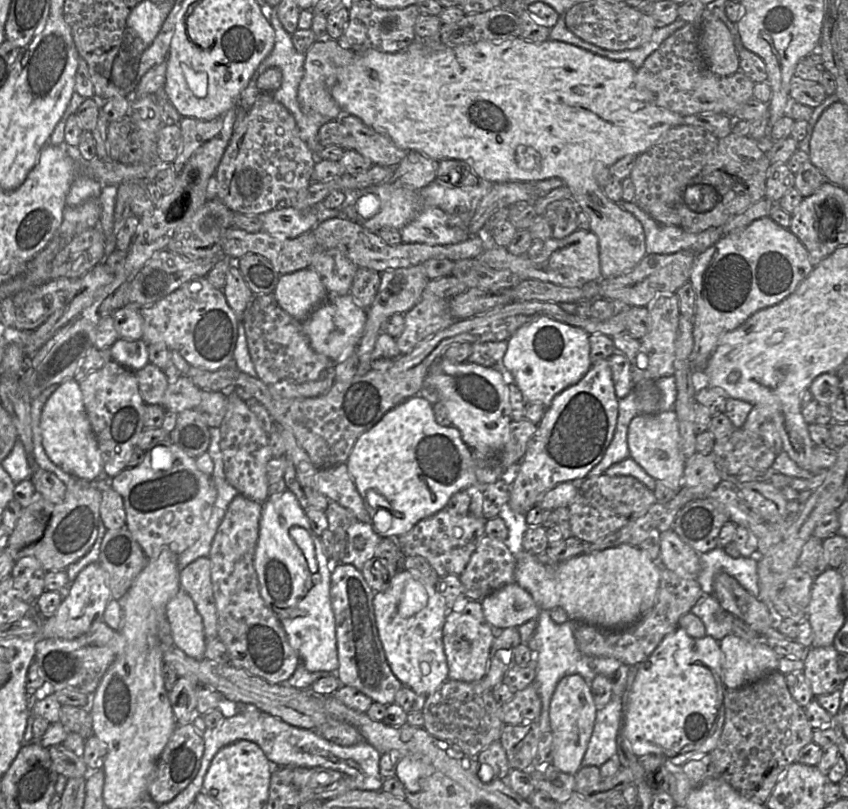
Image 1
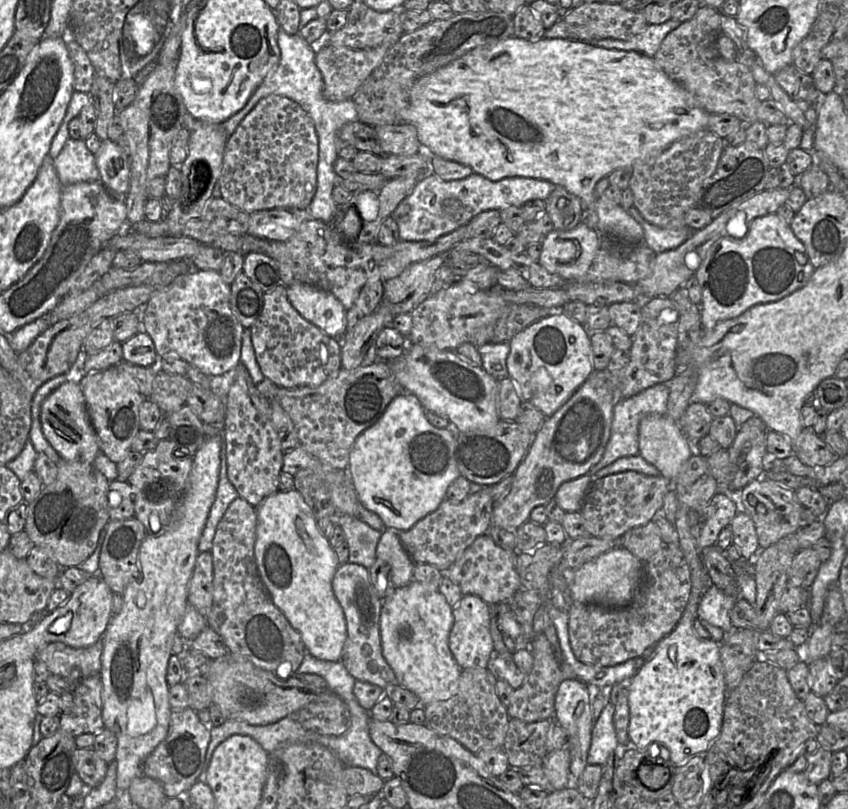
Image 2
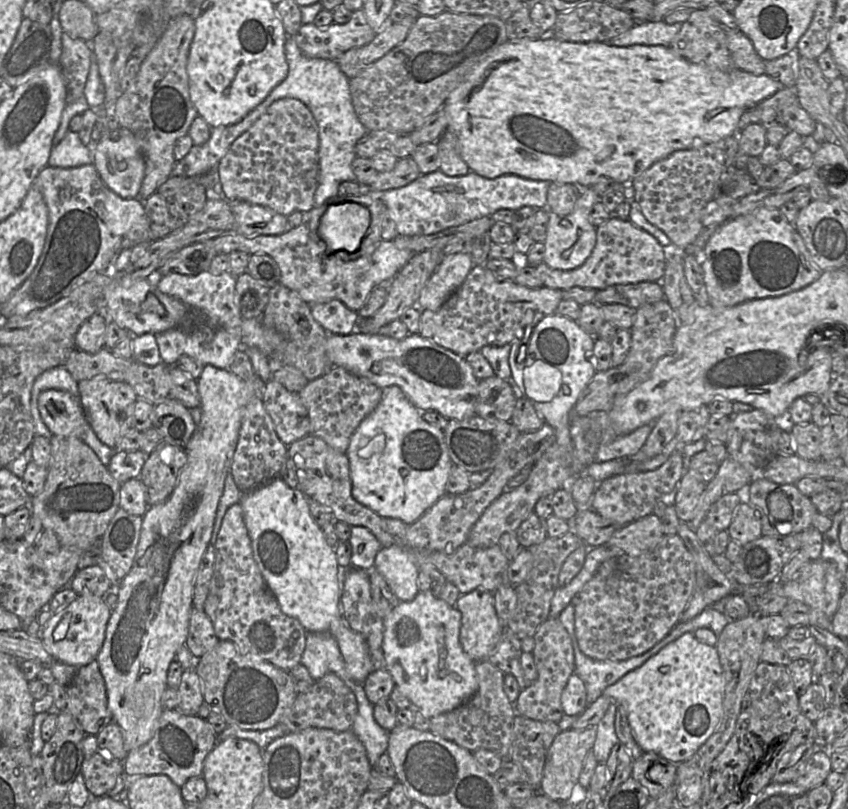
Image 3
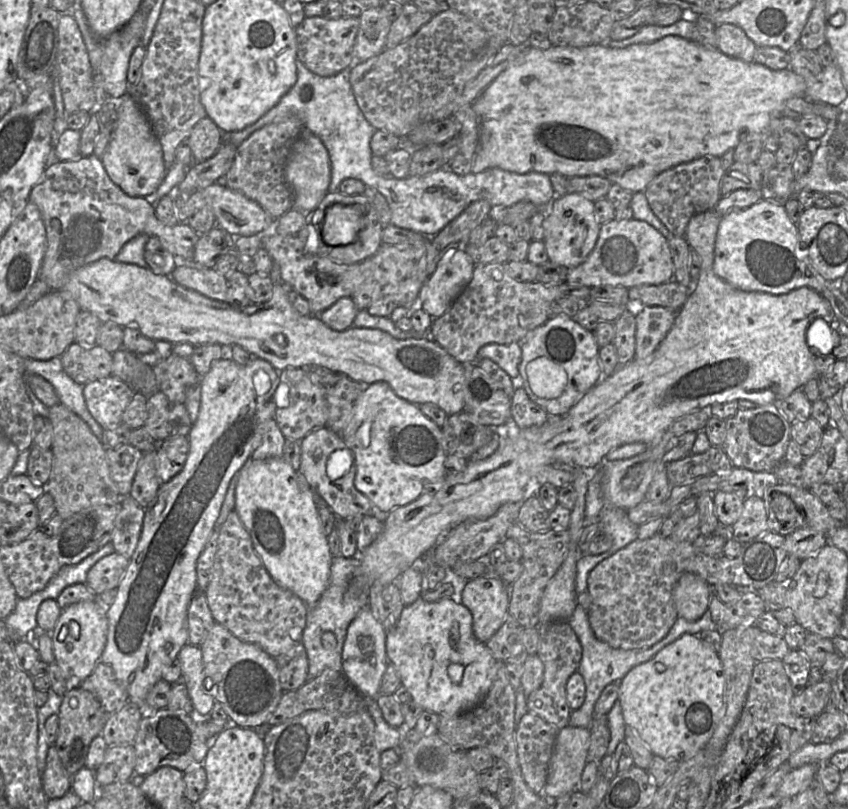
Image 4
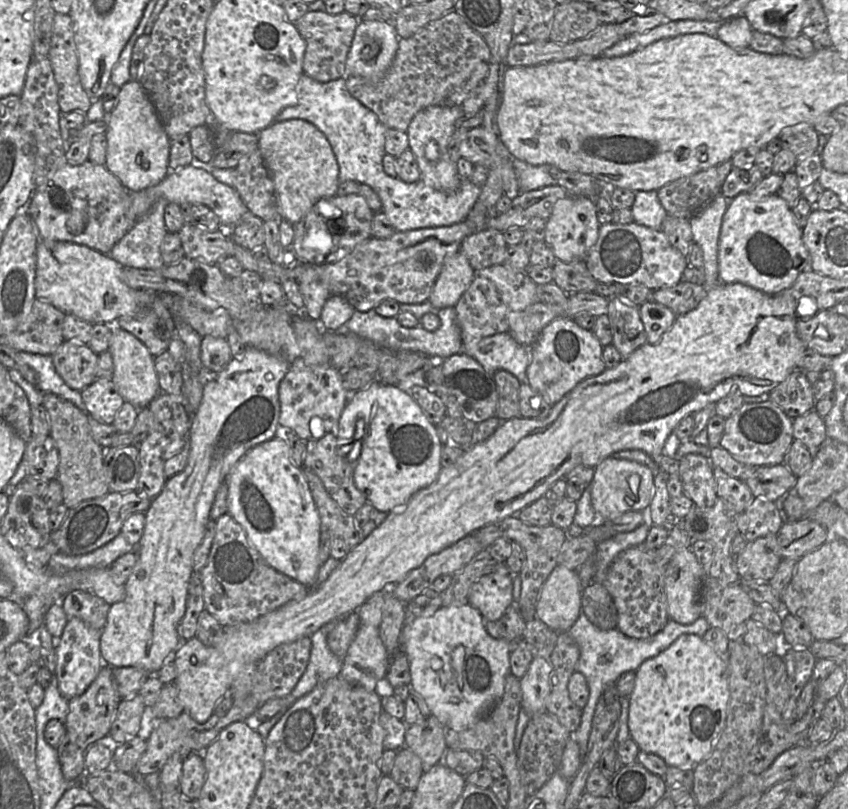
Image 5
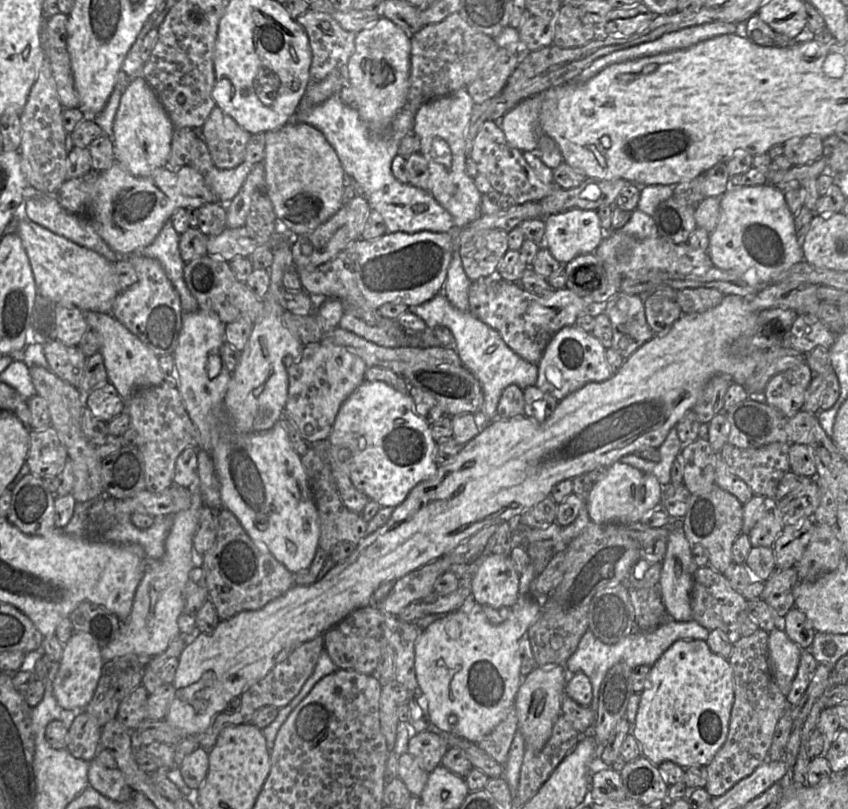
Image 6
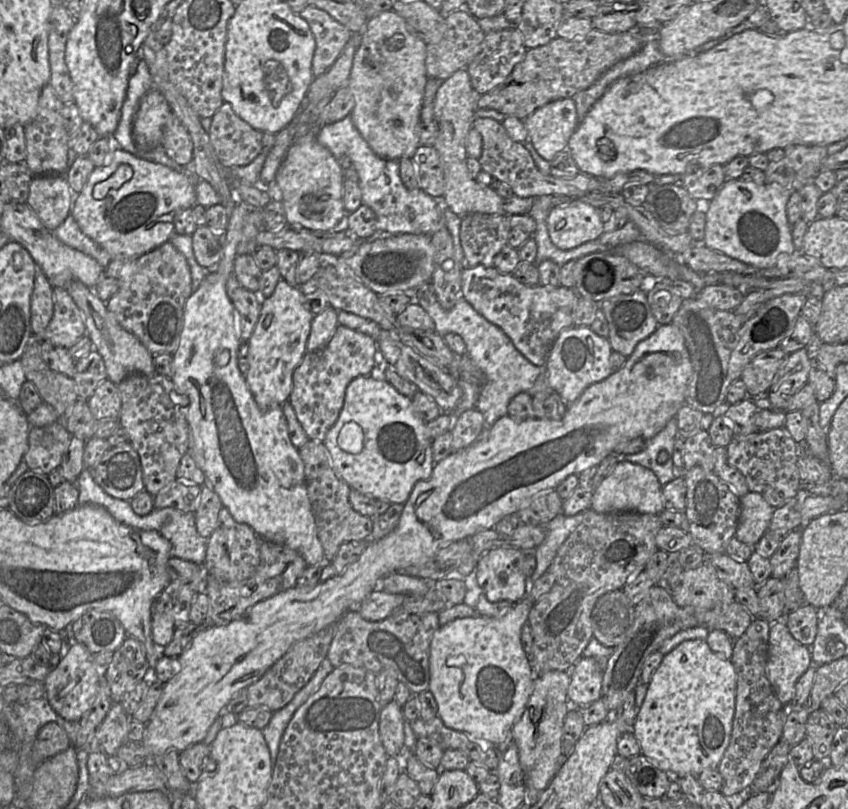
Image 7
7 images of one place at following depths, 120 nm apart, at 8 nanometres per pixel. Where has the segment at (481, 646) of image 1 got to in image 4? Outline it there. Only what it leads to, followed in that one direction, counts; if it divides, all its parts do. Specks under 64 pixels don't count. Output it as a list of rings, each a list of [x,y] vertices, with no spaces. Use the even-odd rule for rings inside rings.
[[[494,573],[463,583],[458,600],[472,614],[472,629],[478,641],[486,643],[503,625],[509,599],[510,585]]]

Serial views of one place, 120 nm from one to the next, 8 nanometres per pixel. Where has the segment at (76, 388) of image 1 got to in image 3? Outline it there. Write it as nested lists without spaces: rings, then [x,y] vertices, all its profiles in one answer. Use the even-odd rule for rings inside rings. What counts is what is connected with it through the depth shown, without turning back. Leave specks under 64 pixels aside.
[[[48,389],[40,393],[38,408],[52,435],[82,438],[87,419],[80,398],[64,390]]]

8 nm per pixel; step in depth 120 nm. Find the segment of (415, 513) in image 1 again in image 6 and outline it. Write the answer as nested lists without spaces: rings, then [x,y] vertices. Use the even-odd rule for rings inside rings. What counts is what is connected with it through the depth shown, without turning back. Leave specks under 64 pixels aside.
[[[364,380],[344,401],[326,441],[351,451],[351,483],[381,507],[401,504],[418,483],[432,479],[439,466],[431,425],[418,414],[413,398],[379,380]]]

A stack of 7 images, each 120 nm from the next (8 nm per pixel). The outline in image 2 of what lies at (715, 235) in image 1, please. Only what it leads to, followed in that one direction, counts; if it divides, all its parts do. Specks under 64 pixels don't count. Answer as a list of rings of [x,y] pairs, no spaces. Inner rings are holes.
[[[633,205],[627,211],[643,228],[644,242],[654,253],[669,251],[683,244],[692,234],[689,227],[681,229],[663,228],[649,223]]]

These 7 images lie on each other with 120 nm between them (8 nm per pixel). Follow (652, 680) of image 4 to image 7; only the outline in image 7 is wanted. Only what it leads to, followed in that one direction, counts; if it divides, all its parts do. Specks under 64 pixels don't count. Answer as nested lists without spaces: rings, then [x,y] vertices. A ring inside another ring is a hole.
[[[685,640],[664,655],[659,667],[654,671],[631,732],[640,745],[641,754],[657,768],[672,777],[697,777],[705,769],[717,769],[729,745],[735,700],[736,673],[732,662],[715,654],[706,640]]]

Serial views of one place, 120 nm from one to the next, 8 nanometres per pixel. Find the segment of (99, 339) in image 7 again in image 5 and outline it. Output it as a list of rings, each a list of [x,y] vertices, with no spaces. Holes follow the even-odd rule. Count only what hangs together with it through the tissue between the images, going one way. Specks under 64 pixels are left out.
[[[116,323],[112,326],[113,332],[108,351],[112,355],[114,371],[112,381],[125,402],[131,403],[138,409],[147,407],[160,393],[159,379],[155,369],[154,356],[149,349],[133,334],[120,328]]]

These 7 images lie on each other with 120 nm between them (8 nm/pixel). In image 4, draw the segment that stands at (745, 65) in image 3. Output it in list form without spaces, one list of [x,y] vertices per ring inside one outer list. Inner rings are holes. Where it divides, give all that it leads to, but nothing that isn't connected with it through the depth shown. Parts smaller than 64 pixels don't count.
[[[723,23],[716,28],[718,49],[725,55],[754,62],[756,45],[739,26]]]

